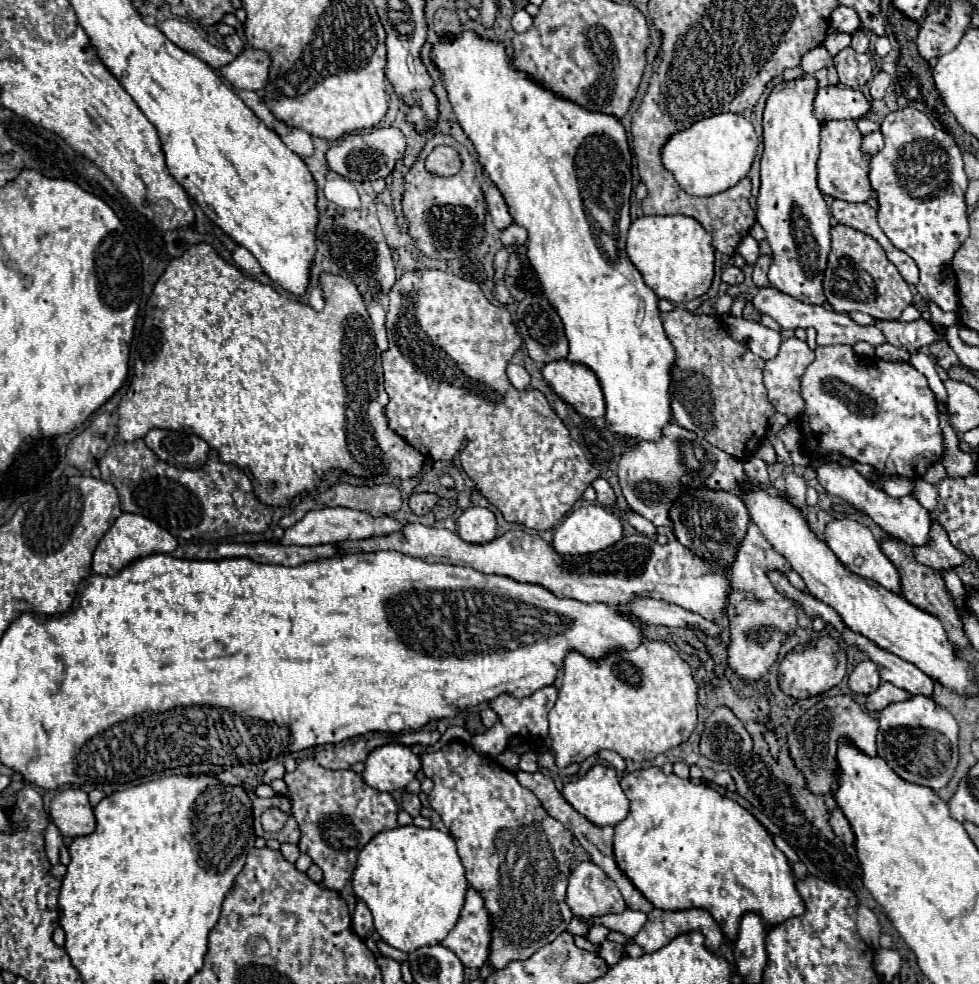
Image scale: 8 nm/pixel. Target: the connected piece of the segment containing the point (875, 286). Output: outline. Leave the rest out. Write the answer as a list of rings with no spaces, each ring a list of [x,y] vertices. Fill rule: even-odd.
[[[845,225],[831,229],[831,253],[823,277],[823,293],[827,303],[839,313],[861,311],[873,319],[889,321],[897,319],[901,311],[913,303],[907,281],[899,275],[895,265],[887,261],[881,245],[873,237]]]

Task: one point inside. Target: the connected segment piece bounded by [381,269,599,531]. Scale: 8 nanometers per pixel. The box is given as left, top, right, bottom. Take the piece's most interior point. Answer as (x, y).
(449, 347)

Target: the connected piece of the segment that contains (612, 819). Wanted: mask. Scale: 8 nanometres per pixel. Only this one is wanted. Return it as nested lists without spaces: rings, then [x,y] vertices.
[[[593,765],[583,777],[575,777],[563,787],[563,797],[577,809],[583,817],[587,817],[591,823],[605,827],[605,825],[617,825],[621,819],[629,813],[629,799],[625,797],[617,773],[613,767],[607,765]]]

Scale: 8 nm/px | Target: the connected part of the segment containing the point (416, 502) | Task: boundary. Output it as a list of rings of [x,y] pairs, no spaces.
[[[417,493],[409,497],[409,507],[415,515],[427,515],[437,503],[439,503],[439,497],[431,493]]]

